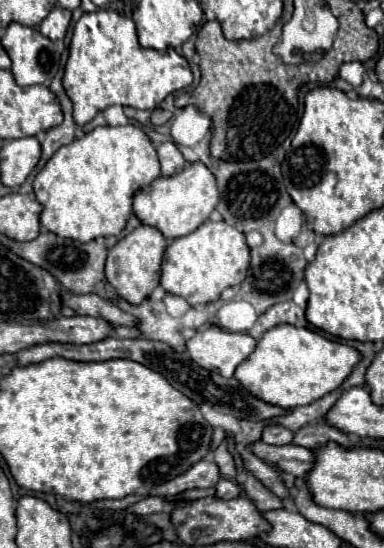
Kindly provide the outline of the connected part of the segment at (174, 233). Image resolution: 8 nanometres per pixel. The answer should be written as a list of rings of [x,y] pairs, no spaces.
[[[190,163],[180,173],[172,177],[158,177],[146,189],[134,195],[134,215],[150,227],[156,227],[168,241],[176,237],[184,237],[198,229],[208,215],[214,211],[218,203],[216,179],[204,163]]]

